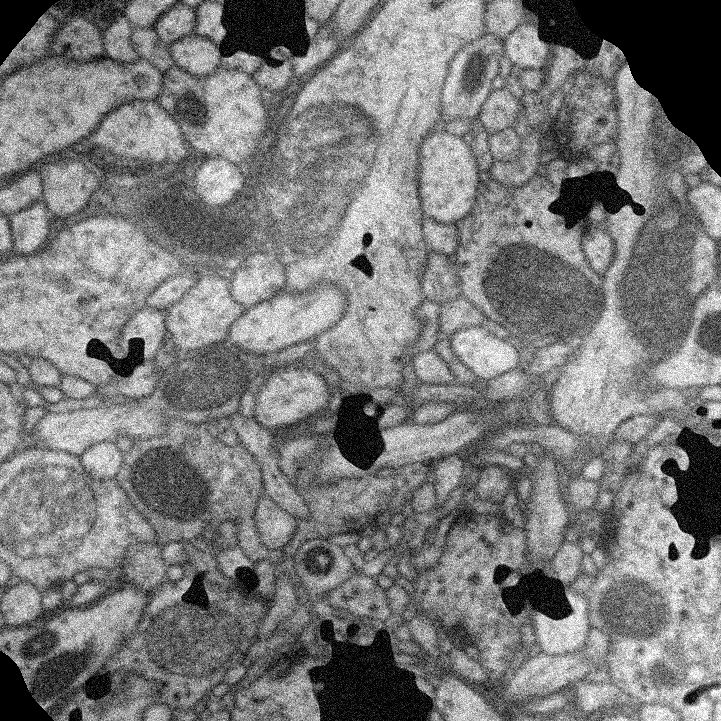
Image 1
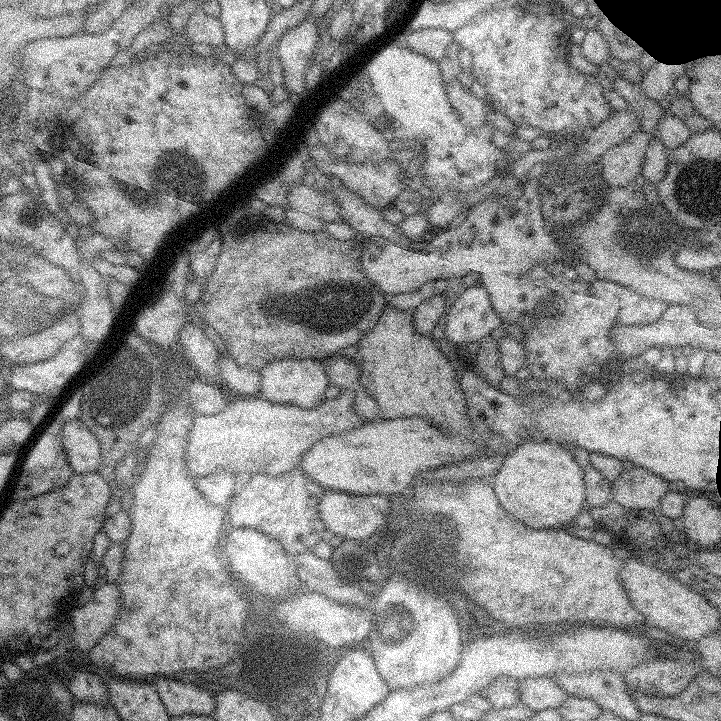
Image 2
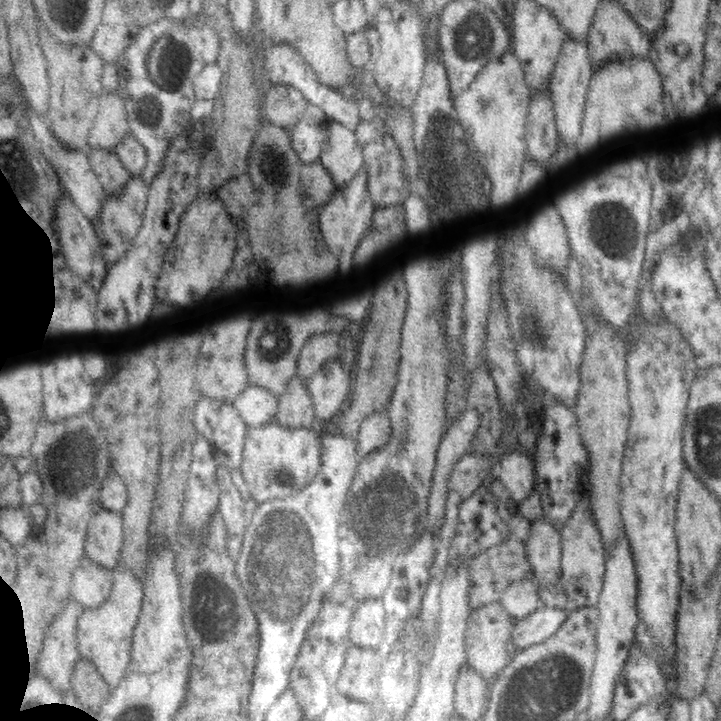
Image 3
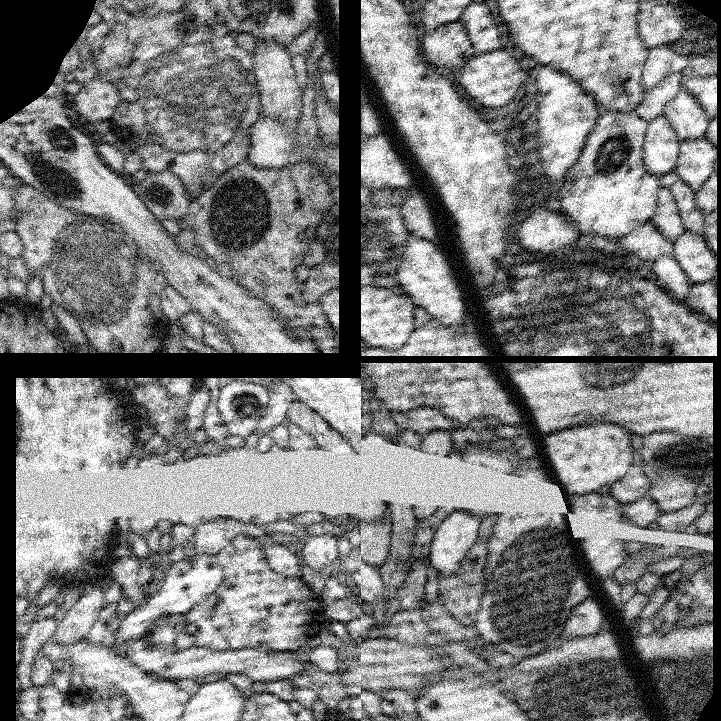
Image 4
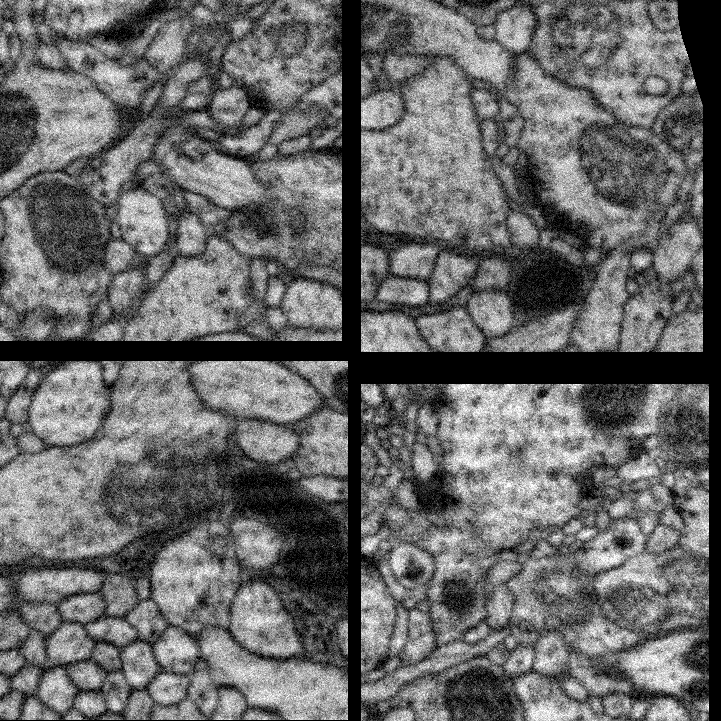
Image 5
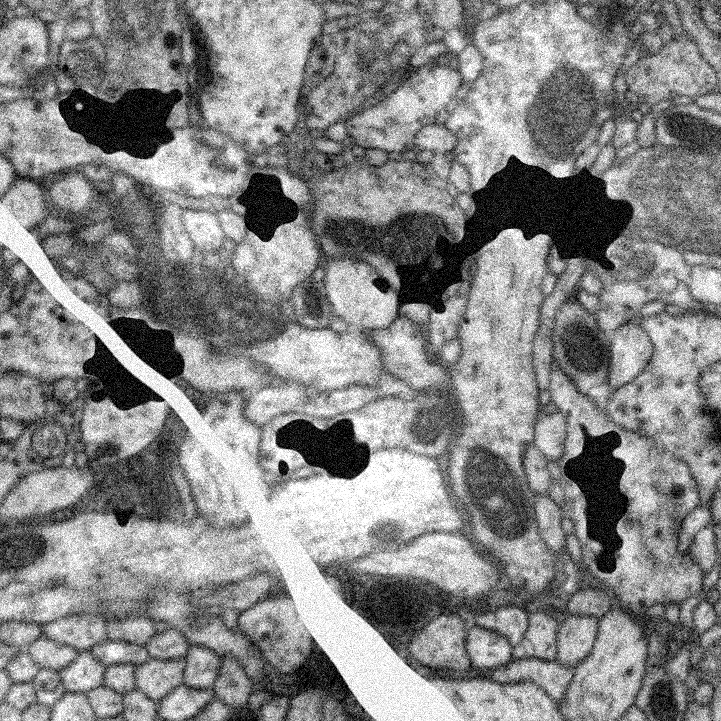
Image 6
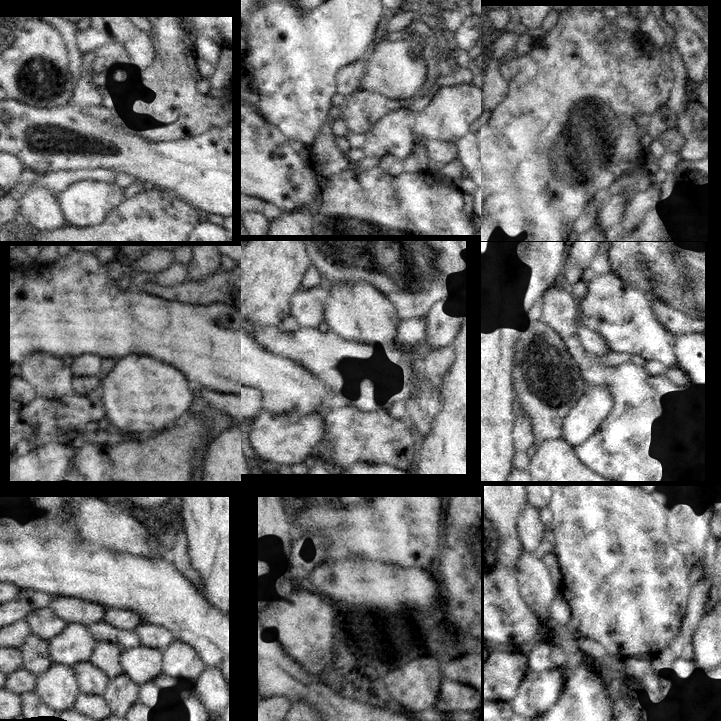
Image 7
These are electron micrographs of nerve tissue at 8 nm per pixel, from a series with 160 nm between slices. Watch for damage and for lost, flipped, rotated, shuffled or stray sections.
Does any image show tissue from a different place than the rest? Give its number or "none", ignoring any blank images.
3

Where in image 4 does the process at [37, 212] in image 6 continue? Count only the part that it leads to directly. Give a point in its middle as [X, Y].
[586, 617]

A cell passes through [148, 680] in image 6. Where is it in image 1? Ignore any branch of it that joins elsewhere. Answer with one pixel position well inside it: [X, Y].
[214, 21]

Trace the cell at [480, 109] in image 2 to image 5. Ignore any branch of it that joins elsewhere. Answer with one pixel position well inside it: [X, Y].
[167, 51]

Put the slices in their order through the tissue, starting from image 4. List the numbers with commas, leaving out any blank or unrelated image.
4, 1, 5, 2, 7, 6

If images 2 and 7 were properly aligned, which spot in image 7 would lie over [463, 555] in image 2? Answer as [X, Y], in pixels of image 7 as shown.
[209, 476]

